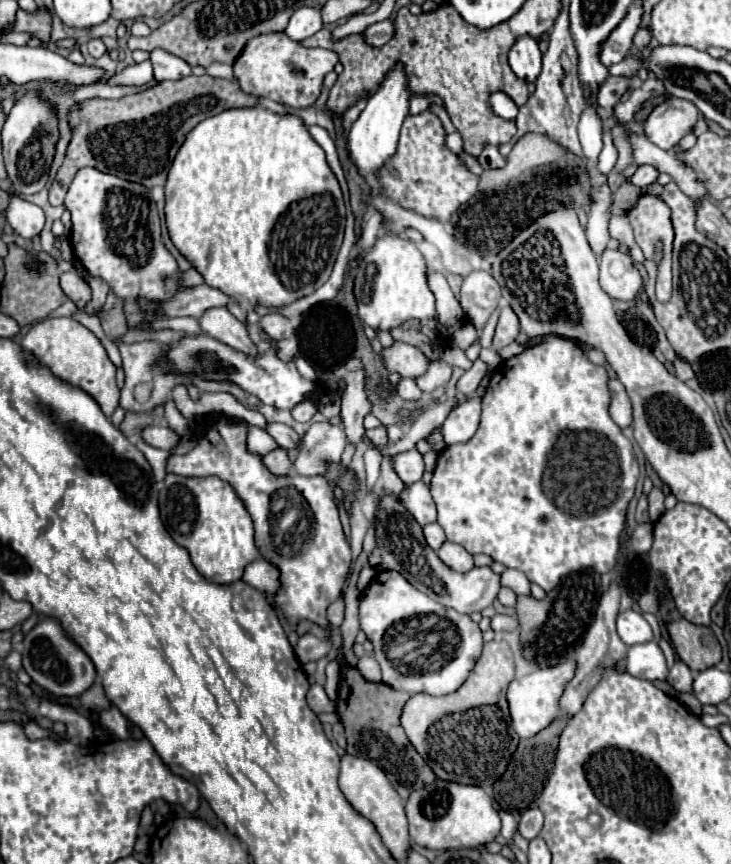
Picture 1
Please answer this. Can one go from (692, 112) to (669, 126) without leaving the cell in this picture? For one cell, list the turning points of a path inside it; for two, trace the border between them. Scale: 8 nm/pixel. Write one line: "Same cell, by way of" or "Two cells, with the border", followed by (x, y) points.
Same cell, by way of (680, 117)

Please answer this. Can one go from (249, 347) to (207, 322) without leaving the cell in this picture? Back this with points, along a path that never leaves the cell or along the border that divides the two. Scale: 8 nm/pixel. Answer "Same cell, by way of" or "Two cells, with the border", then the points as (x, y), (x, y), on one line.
Same cell, by way of (229, 337)

